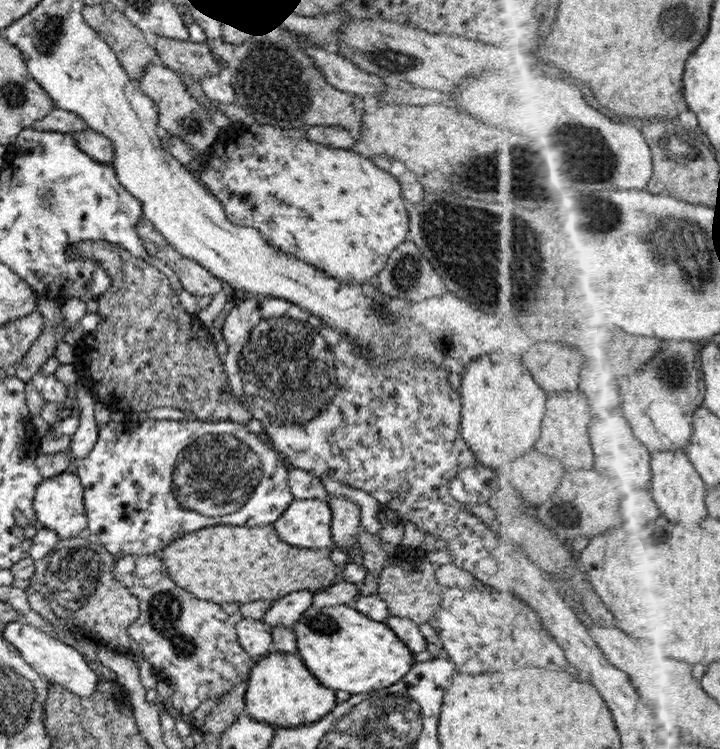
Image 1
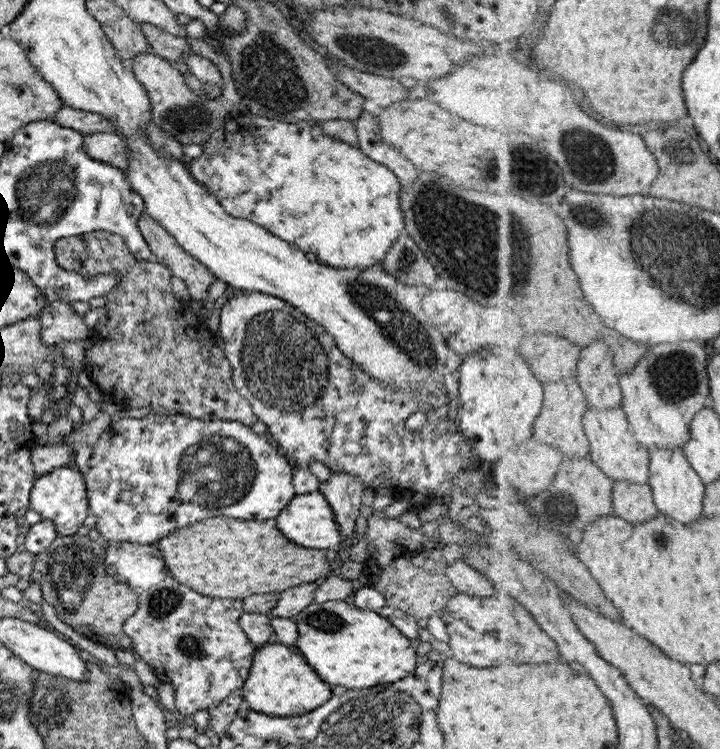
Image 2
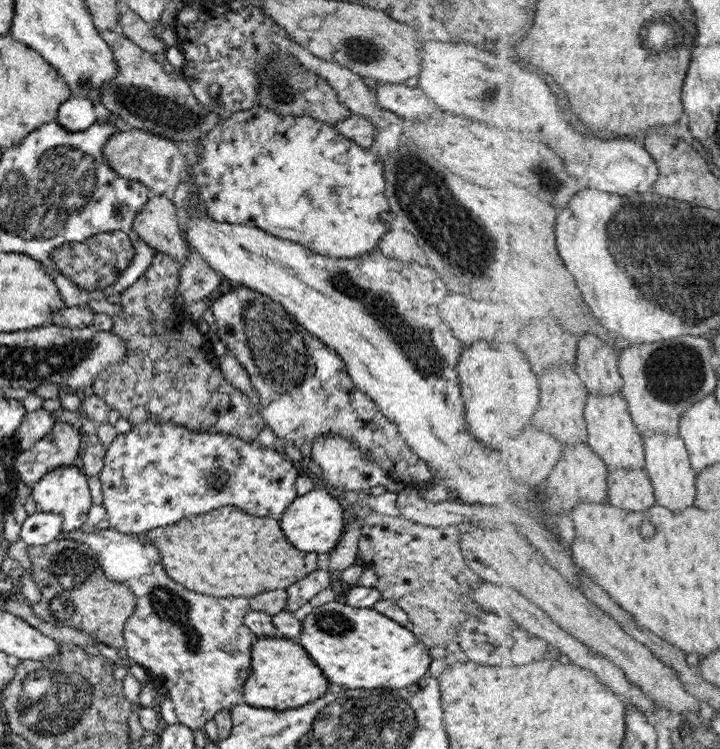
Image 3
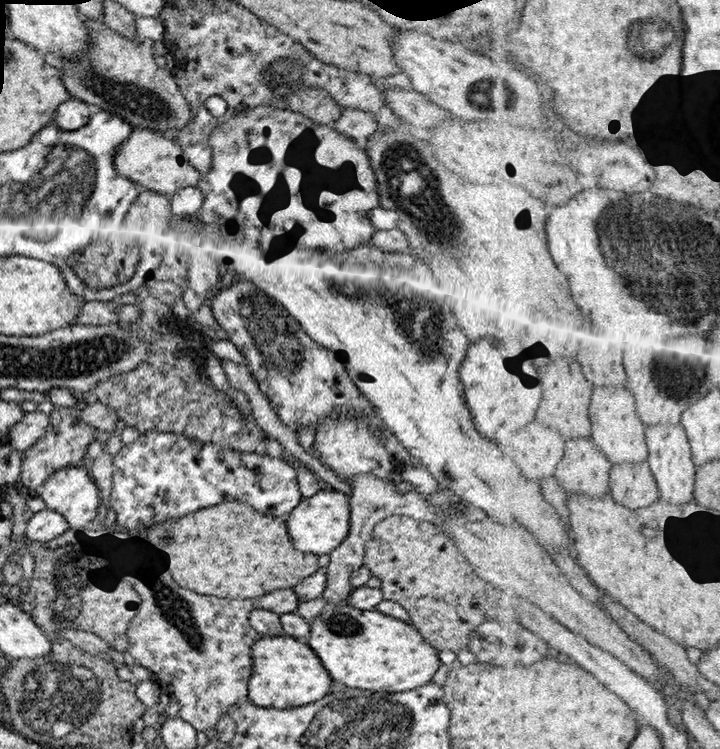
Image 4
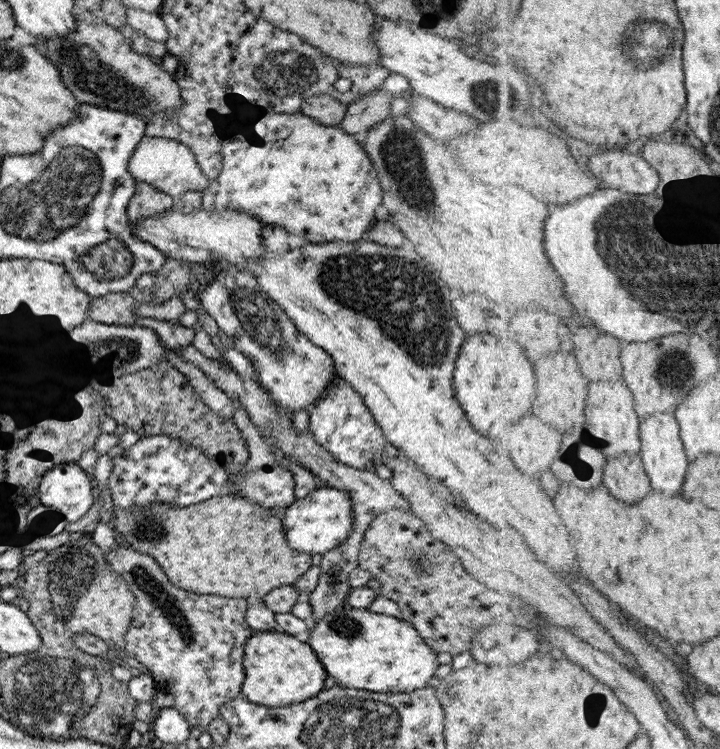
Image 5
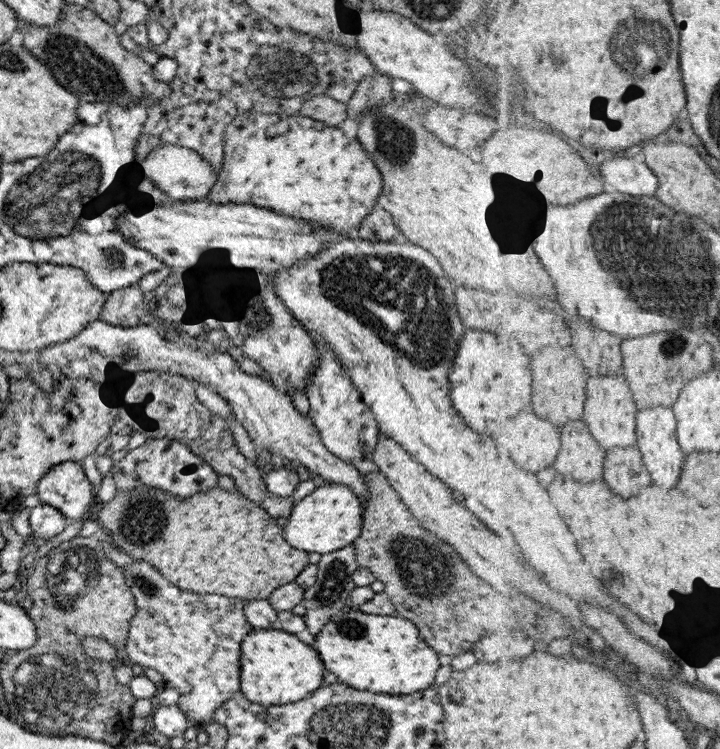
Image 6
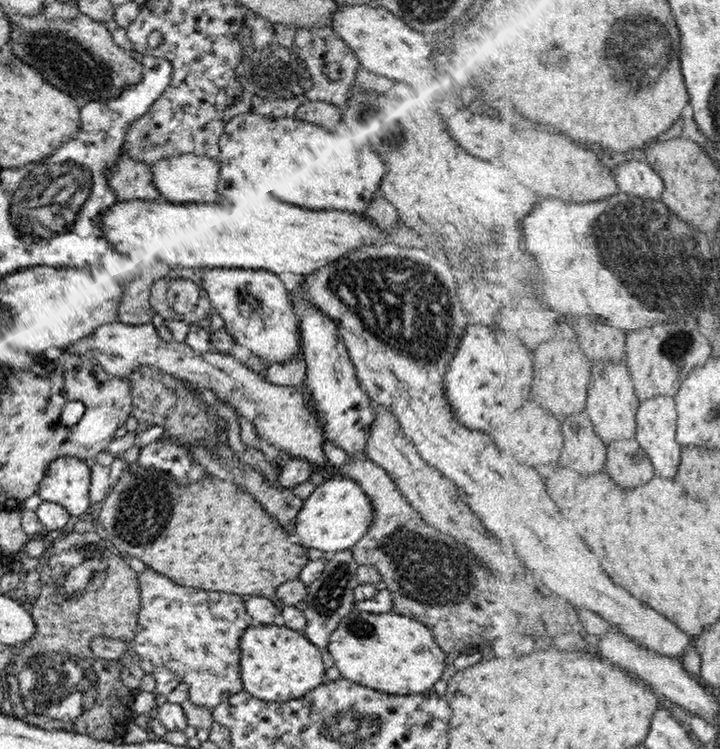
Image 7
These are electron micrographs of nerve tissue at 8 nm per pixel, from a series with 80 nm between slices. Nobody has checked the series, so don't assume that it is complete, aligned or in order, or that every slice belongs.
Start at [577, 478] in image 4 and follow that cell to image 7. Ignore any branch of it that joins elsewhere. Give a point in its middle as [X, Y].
[586, 452]

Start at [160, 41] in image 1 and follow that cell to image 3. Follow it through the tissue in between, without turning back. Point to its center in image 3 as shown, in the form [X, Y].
[138, 32]

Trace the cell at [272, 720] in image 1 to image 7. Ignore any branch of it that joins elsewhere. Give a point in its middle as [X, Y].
[277, 664]

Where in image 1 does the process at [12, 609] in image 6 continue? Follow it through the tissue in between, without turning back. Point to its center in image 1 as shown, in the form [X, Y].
[59, 663]

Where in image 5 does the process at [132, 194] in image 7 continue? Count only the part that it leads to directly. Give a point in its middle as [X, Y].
[146, 202]

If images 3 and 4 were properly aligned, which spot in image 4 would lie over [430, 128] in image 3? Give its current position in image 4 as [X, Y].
[426, 127]

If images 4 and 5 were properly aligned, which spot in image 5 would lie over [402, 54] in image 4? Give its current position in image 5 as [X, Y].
[406, 55]

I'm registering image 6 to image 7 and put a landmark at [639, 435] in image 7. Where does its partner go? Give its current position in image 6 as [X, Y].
[635, 437]

